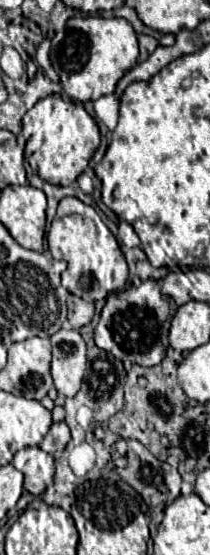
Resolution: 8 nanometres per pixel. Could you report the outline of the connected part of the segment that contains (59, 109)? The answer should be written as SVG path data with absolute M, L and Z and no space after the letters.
M48 96L36 102L22 118L22 136L26 138L25 155L34 160L35 171L48 184L70 186L88 166L92 154L100 146L100 130L96 120L80 102L66 102L62 96Z

